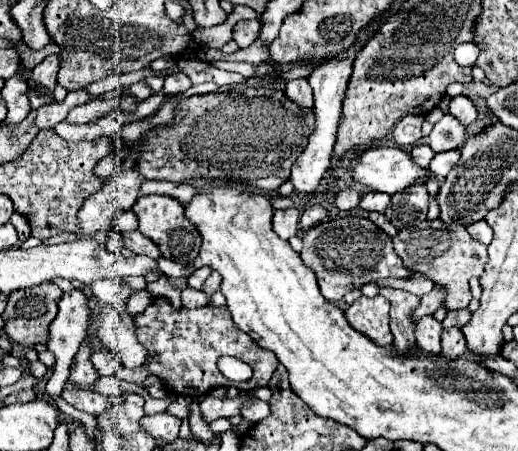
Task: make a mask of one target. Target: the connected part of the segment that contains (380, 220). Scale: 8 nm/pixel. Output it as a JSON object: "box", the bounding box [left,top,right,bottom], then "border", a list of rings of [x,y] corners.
{"box":[368,212,398,236],"border":[[[370,212],[370,214],[368,214],[368,218],[370,218],[370,220],[372,220],[372,222],[378,226],[378,228],[382,228],[382,230],[384,230],[388,236],[394,236],[394,234],[398,232],[398,230],[396,230],[396,228],[394,228],[394,226],[392,226],[388,220],[386,220],[386,216],[384,216],[384,214]]]}

